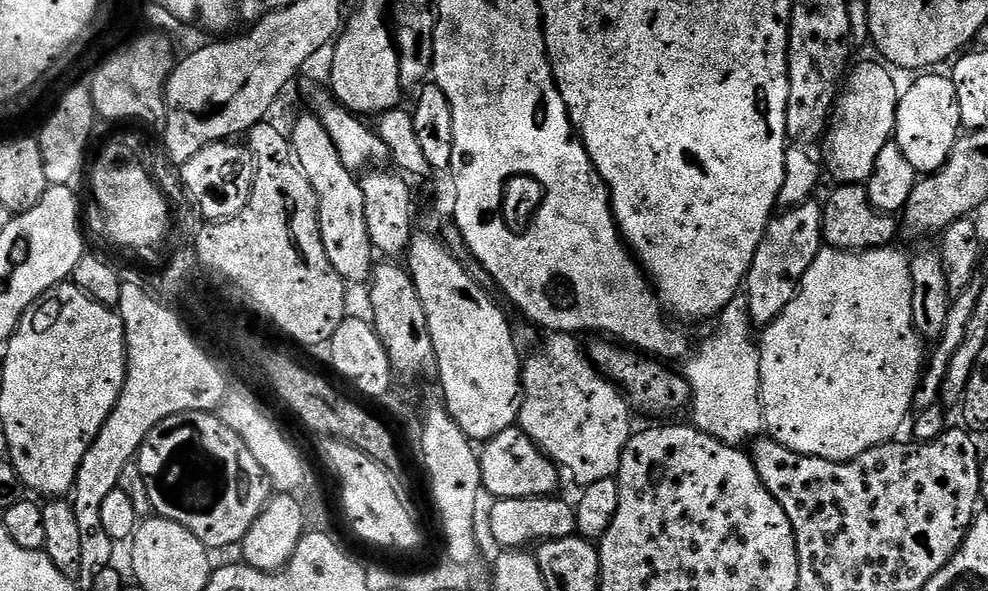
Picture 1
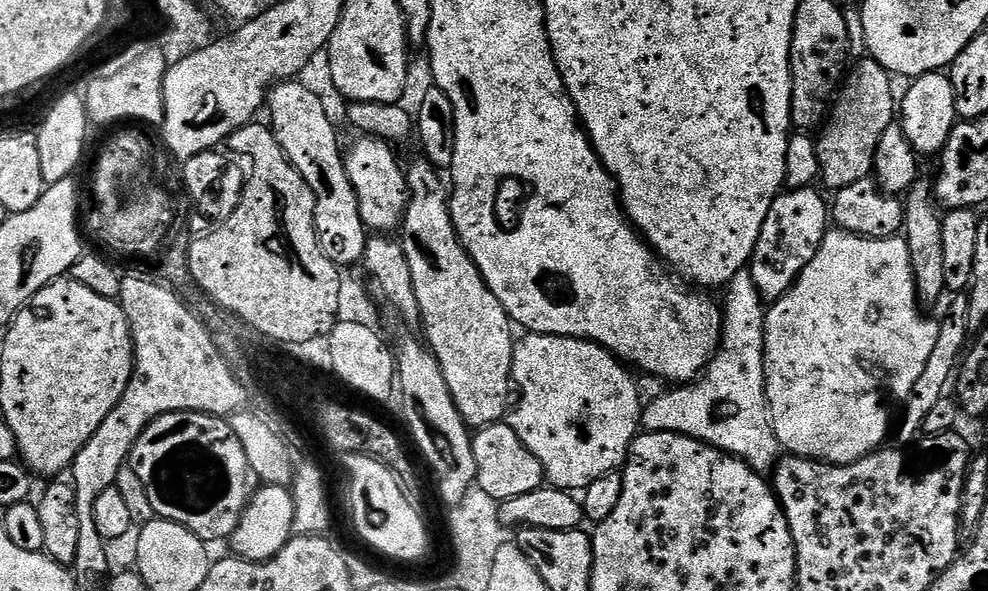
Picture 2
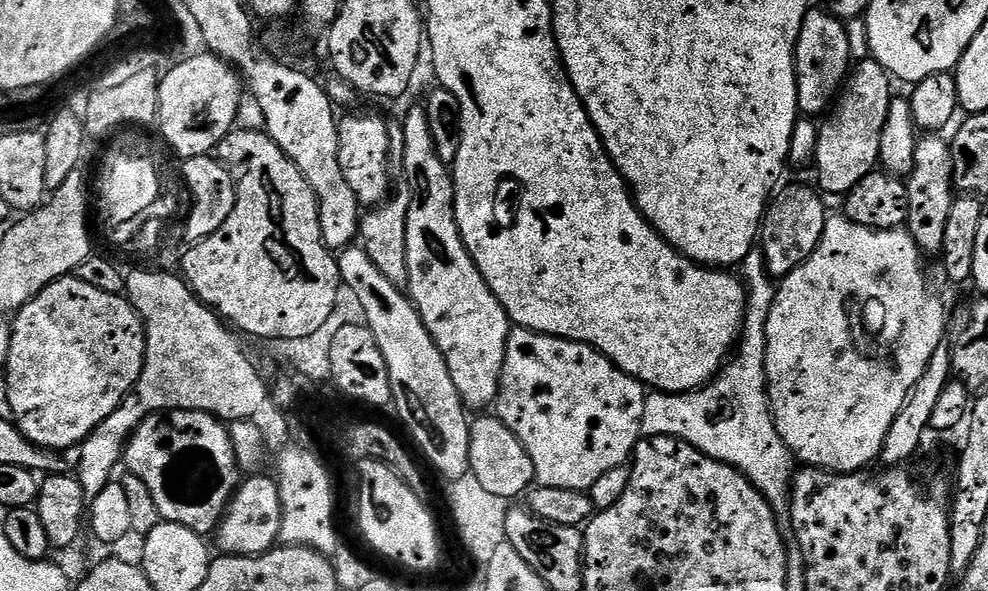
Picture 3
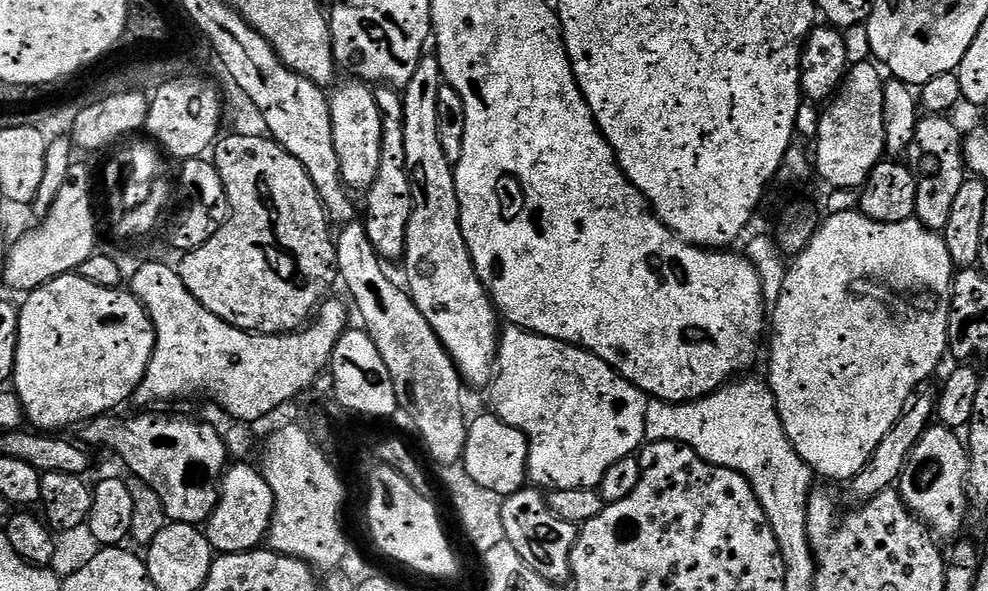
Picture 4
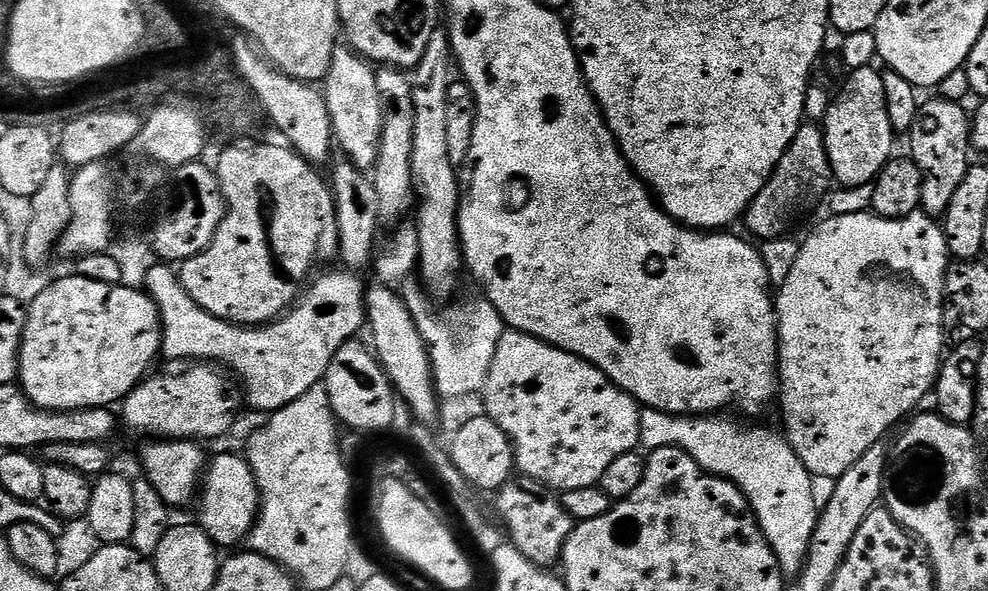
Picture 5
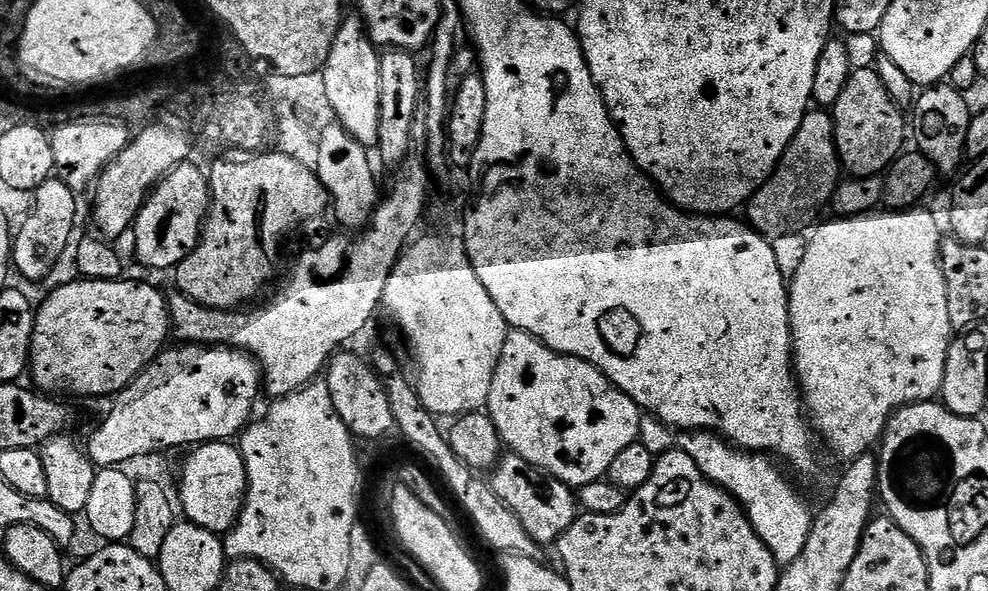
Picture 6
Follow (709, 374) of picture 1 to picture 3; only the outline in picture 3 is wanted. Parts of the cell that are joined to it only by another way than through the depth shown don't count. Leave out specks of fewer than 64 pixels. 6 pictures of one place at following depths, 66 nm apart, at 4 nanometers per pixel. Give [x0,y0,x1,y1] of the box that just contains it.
[642,250,798,518]

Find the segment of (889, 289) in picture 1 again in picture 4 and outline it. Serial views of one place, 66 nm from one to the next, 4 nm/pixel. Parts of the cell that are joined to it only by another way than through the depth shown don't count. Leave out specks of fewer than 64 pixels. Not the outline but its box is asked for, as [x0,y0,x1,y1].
[766,210,954,482]

